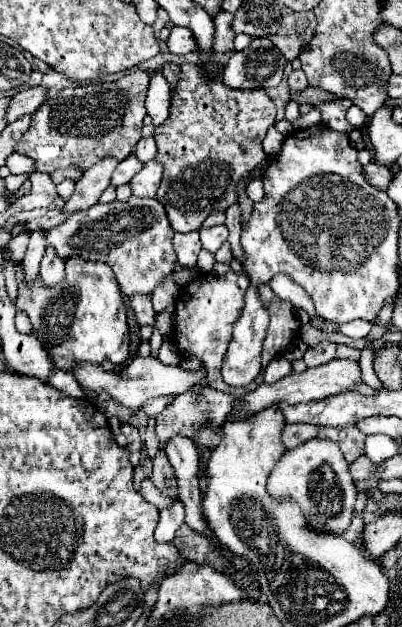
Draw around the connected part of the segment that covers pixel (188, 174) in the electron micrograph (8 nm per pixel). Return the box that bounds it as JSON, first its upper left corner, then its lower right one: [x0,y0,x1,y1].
[154,64,276,232]

